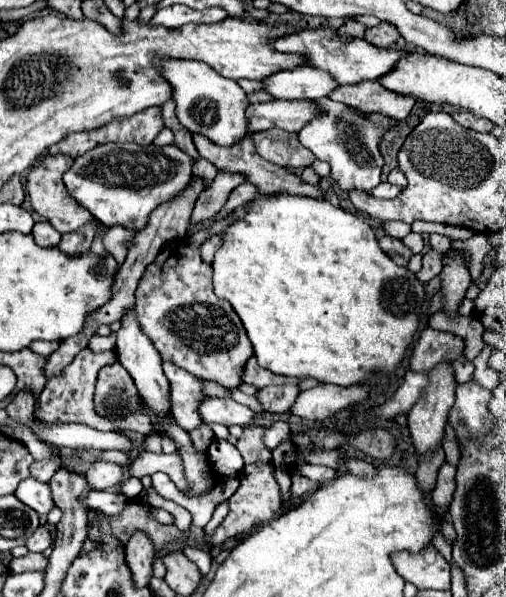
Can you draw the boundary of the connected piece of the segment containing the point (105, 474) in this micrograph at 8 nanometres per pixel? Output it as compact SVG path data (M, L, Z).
M94 461L86 469L86 481L92 489L112 489L126 479L126 469L110 461Z

